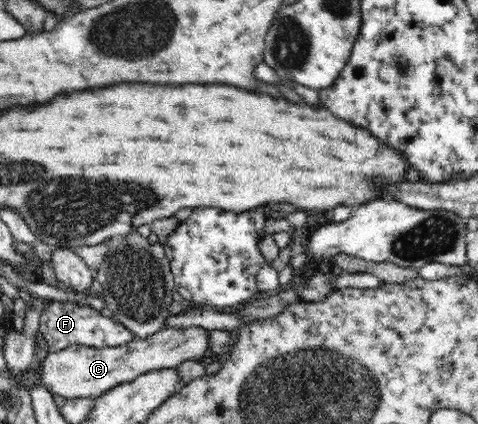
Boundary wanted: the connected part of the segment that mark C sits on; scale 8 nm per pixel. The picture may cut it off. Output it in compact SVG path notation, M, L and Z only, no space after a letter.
M169 327L159 330L156 334L141 338L139 341L131 340L119 347L103 347L97 349L96 347L85 347L80 345L70 345L67 349L61 351L49 352L47 357L43 359L41 368L41 384L47 388L50 393L54 395L61 395L66 399L77 399L99 397L105 392L110 391L113 387L117 387L123 383L131 382L138 379L139 375L151 371L159 371L159 369L178 368L183 361L189 359L204 360L205 356L208 357L208 343L207 335L209 329L202 327Z

